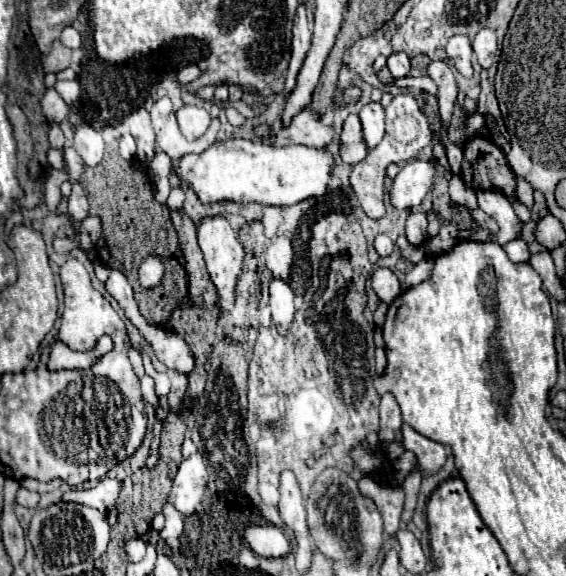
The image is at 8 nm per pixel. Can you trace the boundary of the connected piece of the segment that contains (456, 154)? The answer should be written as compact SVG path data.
M442 138L444 146L446 146L446 154L448 154L448 164L452 168L452 174L456 176L462 176L462 158L464 158L464 152L460 146L454 146L448 138Z

